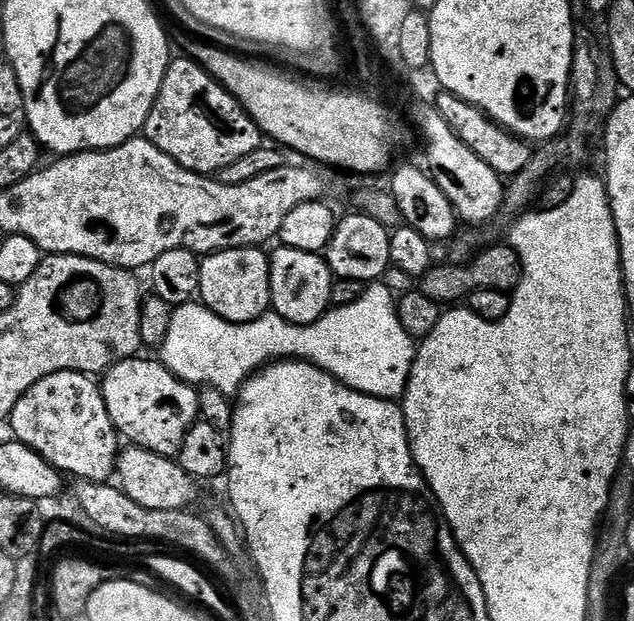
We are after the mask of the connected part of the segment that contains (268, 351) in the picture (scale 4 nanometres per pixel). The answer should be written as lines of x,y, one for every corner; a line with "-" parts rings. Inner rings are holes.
370,283
365,286
360,299
347,305
335,305
323,317
316,319
316,323
307,325
288,323
288,319
273,311
267,311
262,317
237,325
228,319
220,319
220,315
216,315
201,303
179,305
174,309
168,335
164,335
164,343
160,346
160,360
181,381
195,387
214,388
229,399
237,398
243,383
259,369
264,369
273,362
306,361
309,365
323,369
349,389
369,397
397,402
405,397
406,387
410,384
415,352
415,338
410,337
408,331
404,331
398,318
395,293
381,283

